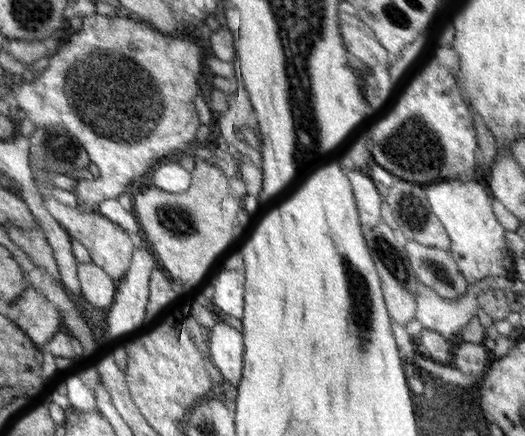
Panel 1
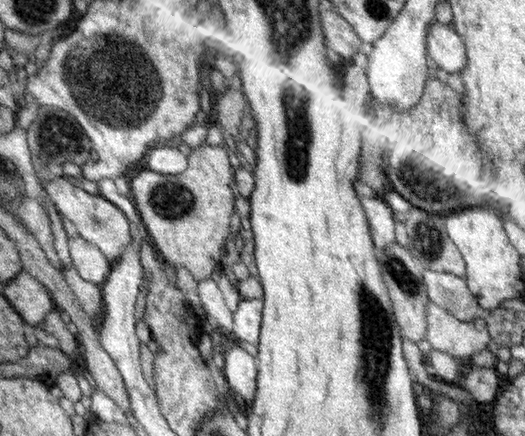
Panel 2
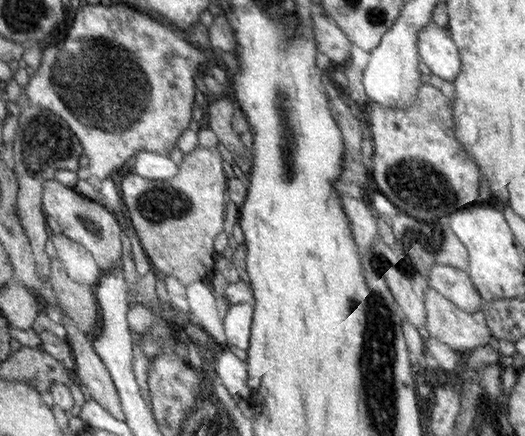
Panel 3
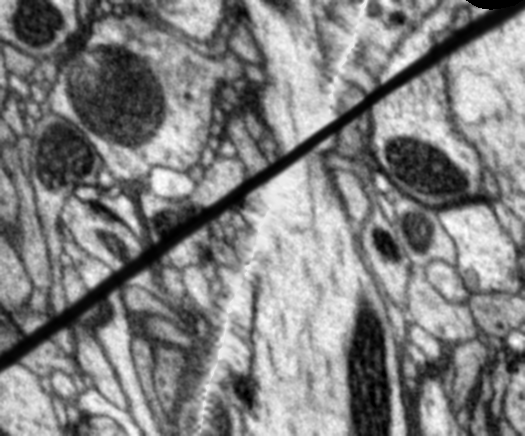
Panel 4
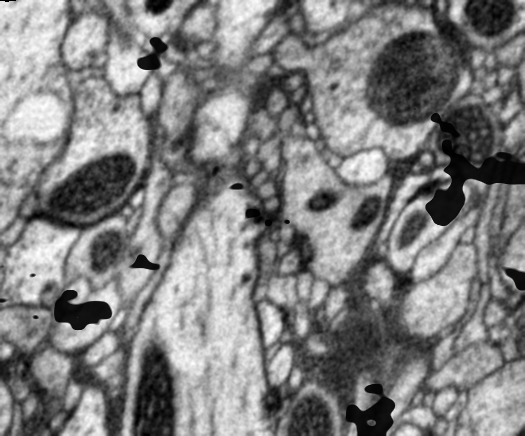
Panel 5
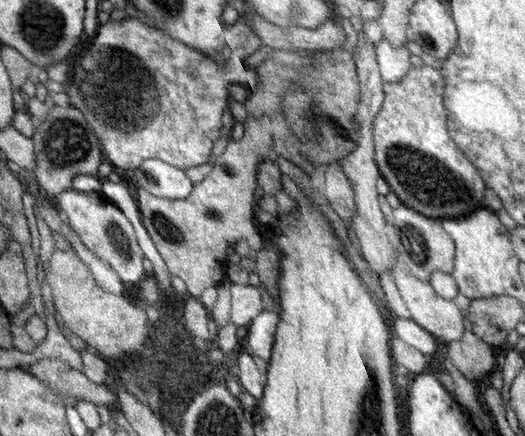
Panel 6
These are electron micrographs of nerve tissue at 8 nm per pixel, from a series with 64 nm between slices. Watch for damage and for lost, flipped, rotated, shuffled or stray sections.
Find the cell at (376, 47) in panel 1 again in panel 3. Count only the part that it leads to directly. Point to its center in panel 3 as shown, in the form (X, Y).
(331, 42)

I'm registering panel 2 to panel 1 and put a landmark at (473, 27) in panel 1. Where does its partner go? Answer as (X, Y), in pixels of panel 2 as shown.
(490, 59)

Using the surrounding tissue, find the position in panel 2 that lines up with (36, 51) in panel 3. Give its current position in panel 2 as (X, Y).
(49, 47)

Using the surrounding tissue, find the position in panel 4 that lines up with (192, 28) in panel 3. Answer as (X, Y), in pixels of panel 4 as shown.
(205, 36)

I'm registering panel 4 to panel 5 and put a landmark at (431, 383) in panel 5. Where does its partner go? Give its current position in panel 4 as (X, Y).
(81, 372)

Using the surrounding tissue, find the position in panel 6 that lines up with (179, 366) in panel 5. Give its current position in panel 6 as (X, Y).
(349, 377)

